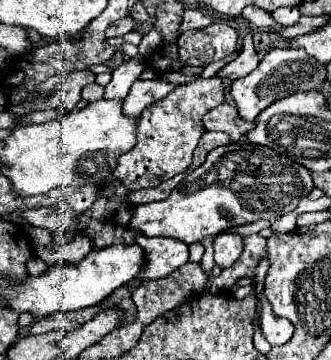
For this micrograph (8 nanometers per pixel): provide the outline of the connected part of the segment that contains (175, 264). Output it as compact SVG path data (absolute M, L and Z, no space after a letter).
M141 234L135 242L143 248L147 258L141 280L165 278L189 260L189 246L185 242L177 242L173 238L145 238Z

